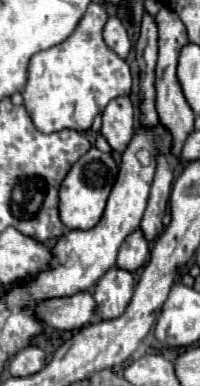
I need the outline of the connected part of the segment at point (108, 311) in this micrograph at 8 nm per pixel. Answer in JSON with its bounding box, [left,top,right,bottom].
[93,267,133,319]

